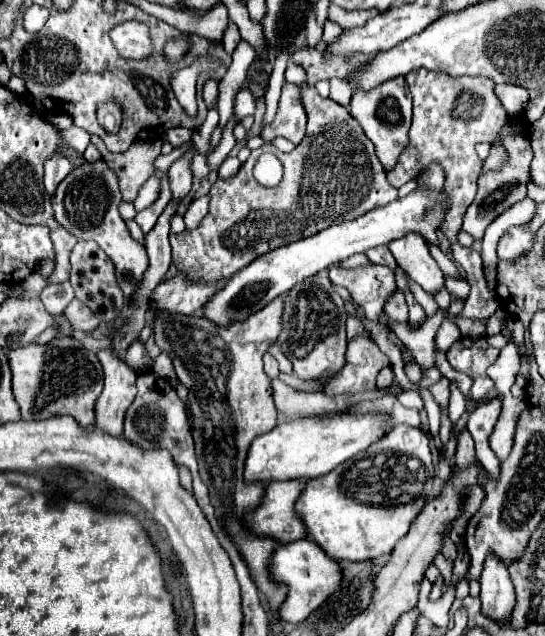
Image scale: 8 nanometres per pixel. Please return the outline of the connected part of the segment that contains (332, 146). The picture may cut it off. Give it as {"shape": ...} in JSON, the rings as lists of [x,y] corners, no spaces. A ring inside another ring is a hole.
{"shape":[[[314,86],[304,88],[302,102],[308,114],[308,130],[306,130],[304,140],[290,154],[280,152],[274,144],[264,144],[258,150],[252,150],[250,158],[242,164],[240,172],[234,178],[216,180],[212,184],[210,208],[204,220],[200,222],[200,226],[194,230],[184,230],[182,234],[170,236],[172,260],[180,272],[188,270],[190,278],[202,276],[204,280],[230,278],[232,274],[246,268],[252,260],[256,260],[264,252],[270,252],[272,248],[280,248],[300,238],[308,238],[328,228],[328,224],[352,220],[376,206],[384,206],[384,202],[390,200],[388,190],[392,190],[392,186],[384,184],[384,168],[372,162],[372,152],[374,152],[372,142],[364,136],[362,128],[350,116],[348,108],[334,102],[332,98],[322,98]],[[262,152],[274,152],[284,166],[284,178],[276,188],[264,188],[252,176],[254,160],[258,160]]]}

